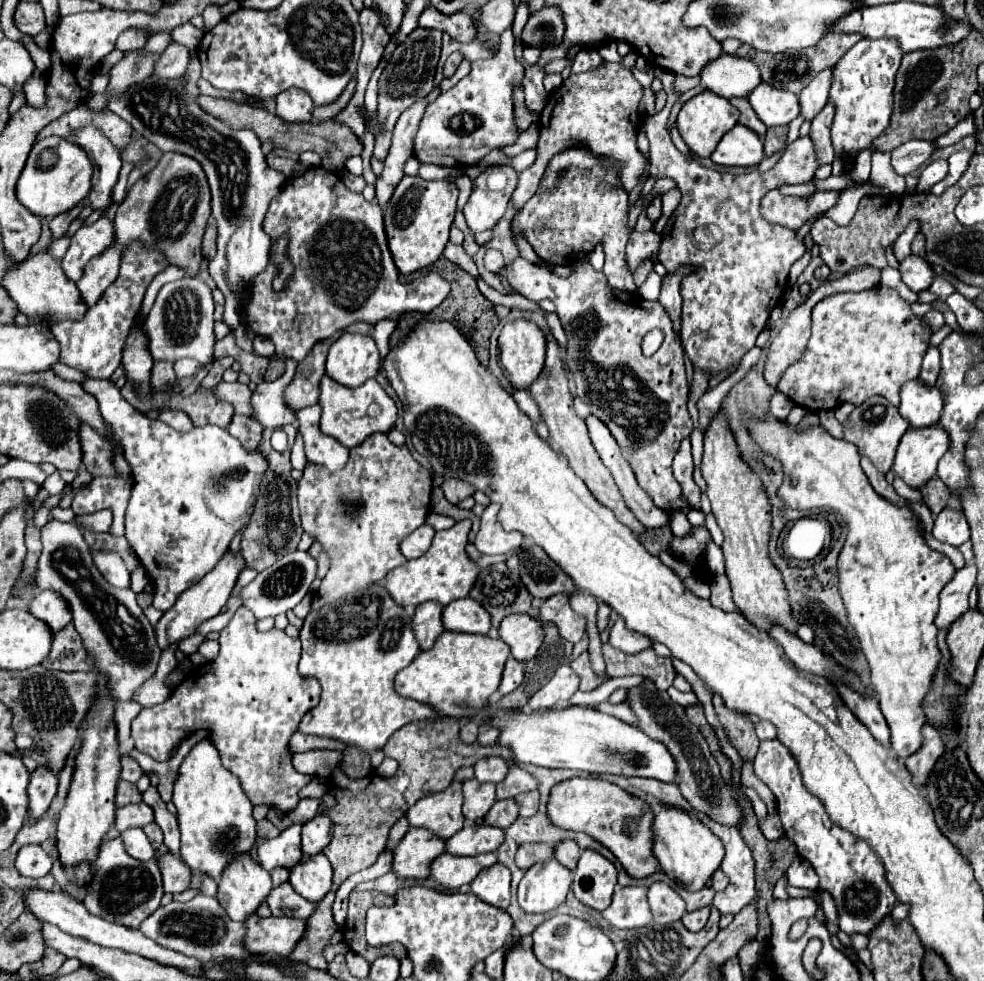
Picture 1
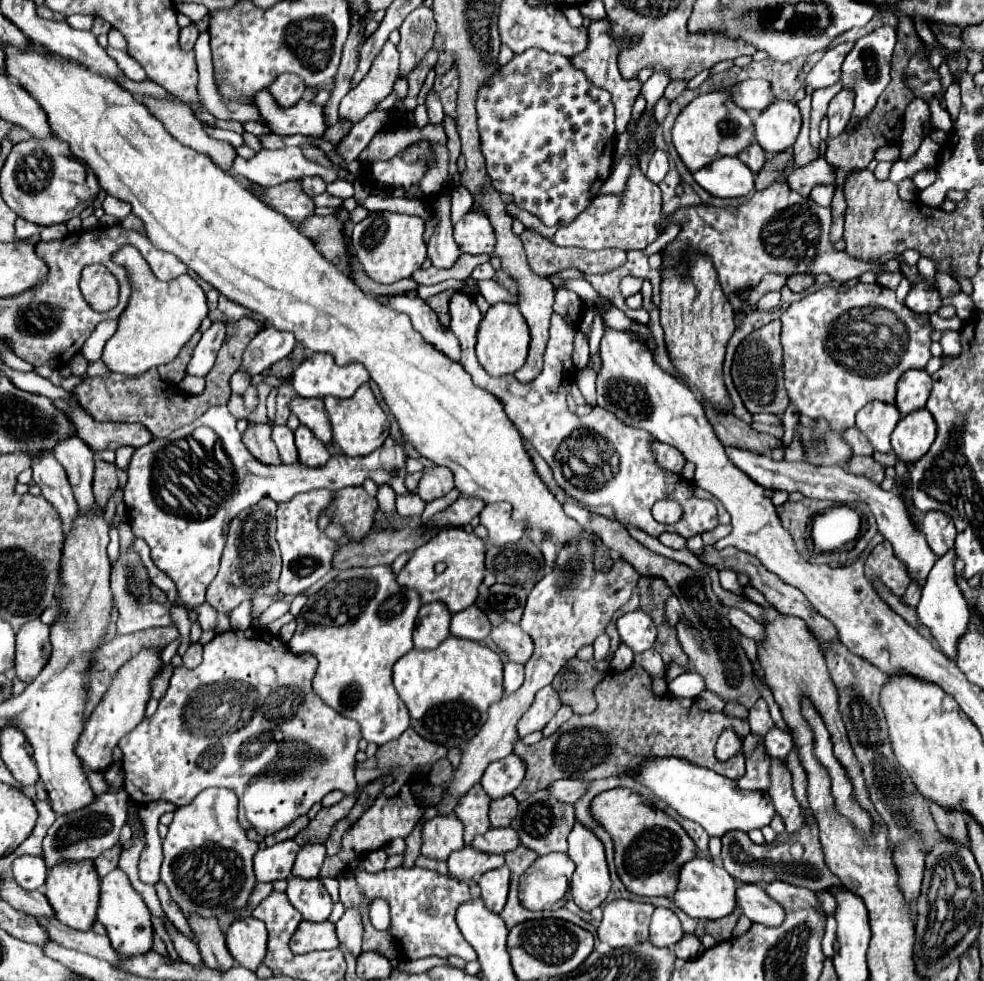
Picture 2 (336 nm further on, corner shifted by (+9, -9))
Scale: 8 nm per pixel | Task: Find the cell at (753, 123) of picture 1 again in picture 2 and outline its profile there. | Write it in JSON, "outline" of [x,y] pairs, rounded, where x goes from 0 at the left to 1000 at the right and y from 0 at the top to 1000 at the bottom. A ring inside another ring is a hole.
{"outline":[[[763,144],[763,150],[755,152],[755,154],[751,156],[751,162],[753,162],[765,176],[769,176],[769,174],[775,170],[779,158],[777,158],[777,154],[771,150],[771,146]]]}

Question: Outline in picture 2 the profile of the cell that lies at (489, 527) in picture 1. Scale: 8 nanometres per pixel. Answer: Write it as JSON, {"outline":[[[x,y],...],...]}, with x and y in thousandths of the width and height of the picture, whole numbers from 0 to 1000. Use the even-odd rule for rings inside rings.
{"outline":[[[499,513],[493,515],[487,523],[489,535],[495,537],[495,556],[511,558],[515,554],[523,554],[532,547],[532,533],[523,533],[519,529],[517,513]]]}

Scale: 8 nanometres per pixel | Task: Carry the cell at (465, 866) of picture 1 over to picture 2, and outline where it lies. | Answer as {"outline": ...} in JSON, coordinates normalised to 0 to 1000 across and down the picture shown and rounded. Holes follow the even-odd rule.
{"outline":[[[471,863],[468,867],[462,867],[456,878],[456,892],[462,896],[485,896],[491,890],[511,884],[513,876],[511,872],[497,872],[489,867],[481,867],[481,863]]]}

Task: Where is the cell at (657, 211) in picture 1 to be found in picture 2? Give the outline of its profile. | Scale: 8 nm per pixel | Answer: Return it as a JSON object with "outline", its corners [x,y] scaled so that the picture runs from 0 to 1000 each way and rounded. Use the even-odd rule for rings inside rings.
{"outline":[[[666,154],[662,164],[660,164],[660,172],[658,172],[658,182],[660,185],[674,185],[674,180],[678,178],[678,158],[674,154]]]}

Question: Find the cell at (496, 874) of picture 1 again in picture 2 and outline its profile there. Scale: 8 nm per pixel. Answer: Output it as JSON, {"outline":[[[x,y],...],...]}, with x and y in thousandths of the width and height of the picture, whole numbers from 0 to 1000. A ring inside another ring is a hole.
{"outline":[[[515,884],[495,888],[493,892],[487,894],[485,902],[489,906],[489,916],[495,923],[495,927],[509,931],[511,923],[515,918],[515,908],[517,908],[517,896],[519,888]]]}

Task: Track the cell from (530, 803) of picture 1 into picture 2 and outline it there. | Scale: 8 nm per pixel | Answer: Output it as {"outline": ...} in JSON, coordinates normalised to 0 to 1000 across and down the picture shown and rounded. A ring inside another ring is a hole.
{"outline":[[[554,804],[546,806],[540,810],[536,817],[527,819],[527,829],[519,843],[527,849],[527,855],[534,863],[542,865],[546,872],[556,872],[562,867],[574,870],[576,867],[576,851],[580,849],[584,841],[584,831],[582,831],[582,821],[578,819],[566,819]]]}

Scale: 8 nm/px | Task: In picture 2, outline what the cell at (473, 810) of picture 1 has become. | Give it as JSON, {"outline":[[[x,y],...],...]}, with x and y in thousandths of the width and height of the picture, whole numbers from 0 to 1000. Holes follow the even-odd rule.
{"outline":[[[483,800],[462,823],[464,835],[473,841],[473,861],[477,861],[483,851],[491,851],[497,845],[497,819],[499,812],[495,812],[491,802]]]}

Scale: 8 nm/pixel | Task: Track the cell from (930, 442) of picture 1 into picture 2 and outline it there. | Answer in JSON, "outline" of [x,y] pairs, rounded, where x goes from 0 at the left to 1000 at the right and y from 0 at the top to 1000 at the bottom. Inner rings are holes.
{"outline":[[[942,417],[920,423],[905,443],[908,462],[926,476],[946,458],[946,452],[950,450],[950,437],[950,429]]]}

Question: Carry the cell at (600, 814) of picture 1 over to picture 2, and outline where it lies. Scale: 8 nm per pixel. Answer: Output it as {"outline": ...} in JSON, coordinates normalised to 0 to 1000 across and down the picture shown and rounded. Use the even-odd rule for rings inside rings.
{"outline":[[[619,804],[609,808],[601,817],[601,831],[621,851],[625,861],[627,892],[641,910],[653,914],[674,914],[688,906],[690,886],[708,872],[702,853],[688,837],[639,804]]]}

